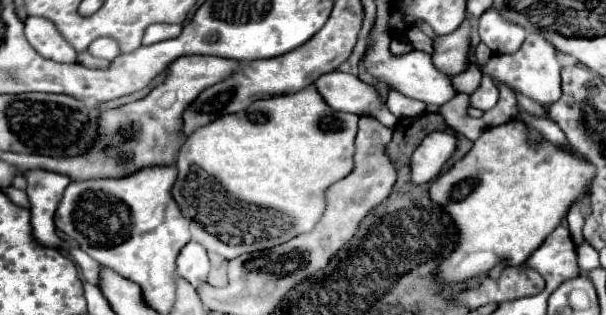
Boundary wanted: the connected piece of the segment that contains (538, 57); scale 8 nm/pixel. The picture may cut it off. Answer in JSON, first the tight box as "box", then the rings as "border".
{"box":[469,34,561,112],"border":[[[529,34],[523,42],[523,46],[515,54],[495,54],[489,58],[489,62],[483,66],[483,78],[479,88],[469,94],[469,104],[473,108],[479,108],[487,112],[493,108],[499,100],[499,88],[497,82],[505,84],[513,92],[519,92],[531,100],[535,100],[541,106],[549,106],[561,98],[561,78],[559,78],[559,62],[557,62],[557,50],[539,34]]]}

